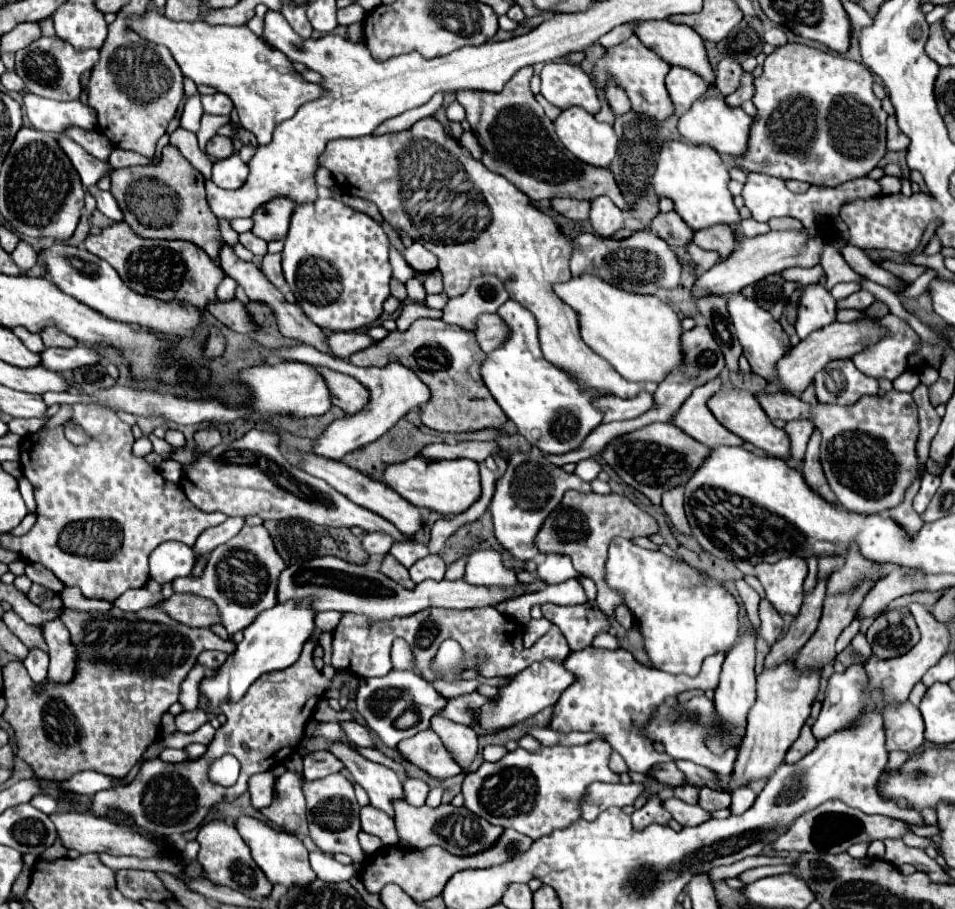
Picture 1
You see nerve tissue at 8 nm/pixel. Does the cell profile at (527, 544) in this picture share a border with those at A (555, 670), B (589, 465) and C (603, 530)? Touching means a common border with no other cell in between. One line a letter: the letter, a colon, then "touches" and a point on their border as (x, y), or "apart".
A: apart
B: touches (581, 478)
C: touches (552, 510)

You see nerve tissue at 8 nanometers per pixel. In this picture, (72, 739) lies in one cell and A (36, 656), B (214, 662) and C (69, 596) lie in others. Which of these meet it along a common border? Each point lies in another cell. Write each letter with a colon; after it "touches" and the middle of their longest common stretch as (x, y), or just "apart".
A: touches (28, 673)
B: touches (212, 649)
C: touches (88, 610)

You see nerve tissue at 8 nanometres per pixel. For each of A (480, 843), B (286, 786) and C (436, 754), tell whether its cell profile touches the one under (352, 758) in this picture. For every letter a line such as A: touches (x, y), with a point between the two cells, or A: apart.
A: touches (394, 809)
B: apart
C: apart

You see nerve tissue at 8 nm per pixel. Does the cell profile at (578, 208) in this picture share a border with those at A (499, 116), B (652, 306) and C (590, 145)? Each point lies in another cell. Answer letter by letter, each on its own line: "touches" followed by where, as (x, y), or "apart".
A: touches (571, 198)
B: apart
C: apart

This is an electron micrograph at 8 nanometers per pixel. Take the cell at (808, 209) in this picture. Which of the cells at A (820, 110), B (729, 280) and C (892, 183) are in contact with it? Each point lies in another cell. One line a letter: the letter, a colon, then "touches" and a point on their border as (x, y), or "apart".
A: touches (840, 184)
B: touches (814, 236)
C: touches (881, 186)

